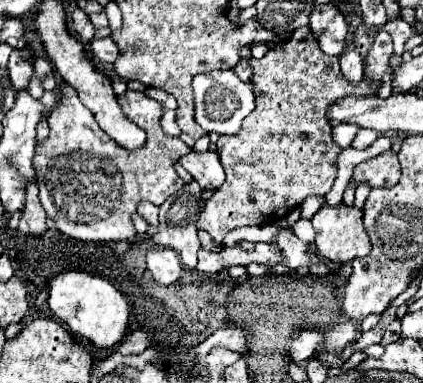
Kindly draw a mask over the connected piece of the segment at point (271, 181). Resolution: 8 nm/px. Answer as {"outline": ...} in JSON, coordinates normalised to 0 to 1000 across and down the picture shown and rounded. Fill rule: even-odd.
{"outline":[[[707,70],[688,86],[683,102],[669,112],[645,117],[622,154],[603,159],[593,149],[589,120],[570,125],[567,146],[593,159],[598,175],[598,243],[603,243],[603,285],[589,305],[574,311],[570,342],[560,352],[522,352],[513,368],[513,399],[522,415],[522,431],[532,436],[537,467],[532,478],[504,504],[504,514],[485,530],[480,556],[466,572],[466,598],[485,598],[508,634],[527,634],[527,619],[574,587],[650,587],[655,572],[669,572],[683,551],[707,540],[730,509],[768,509],[787,473],[797,467],[797,410],[806,399],[806,384],[783,358],[783,316],[773,316],[773,274],[787,274],[792,264],[811,253],[891,251],[901,227],[905,191],[920,175],[920,149],[929,144],[929,107],[915,81],[896,81],[882,97],[877,128],[863,144],[863,196],[849,222],[835,222],[820,211],[801,185],[801,154],[773,149],[759,128],[749,102],[740,97],[730,70]],[[875,206],[894,211],[898,227],[884,238]]]}

